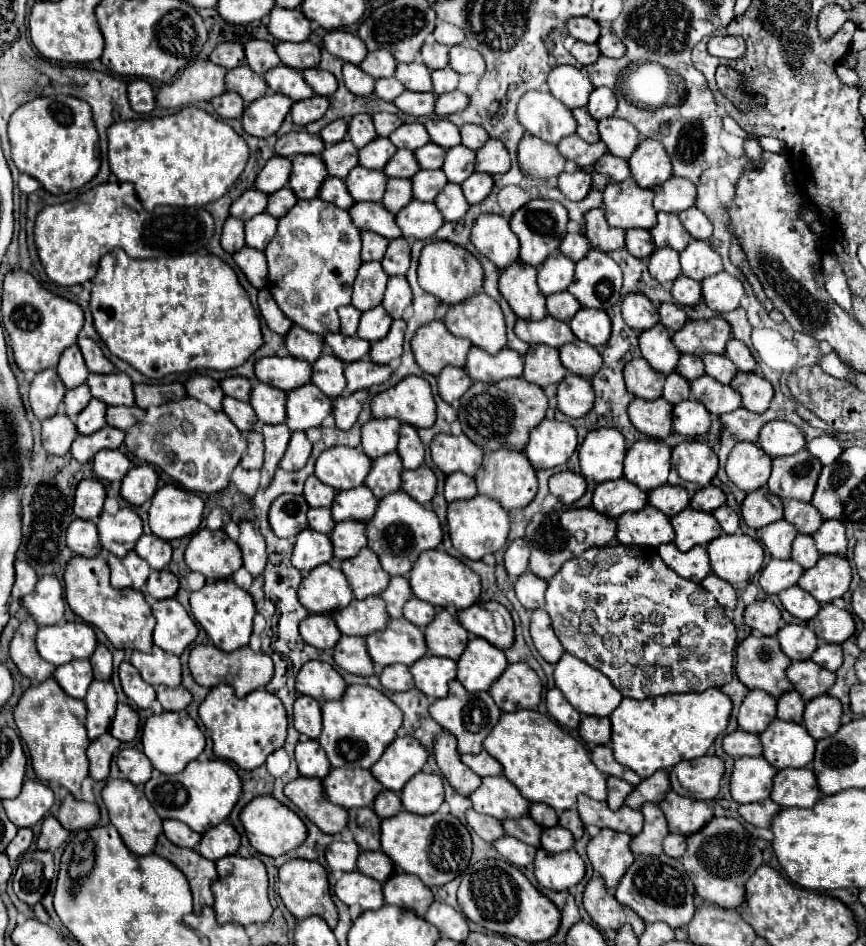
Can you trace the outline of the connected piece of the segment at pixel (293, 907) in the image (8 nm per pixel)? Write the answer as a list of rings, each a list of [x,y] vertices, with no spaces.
[[[288,859],[278,869],[278,895],[296,919],[302,921],[310,915],[318,915],[318,917],[324,917],[326,923],[332,929],[336,927],[338,911],[336,911],[336,905],[334,905],[332,897],[328,897],[330,895],[330,891],[328,891],[328,873],[320,863],[308,863],[308,859]]]

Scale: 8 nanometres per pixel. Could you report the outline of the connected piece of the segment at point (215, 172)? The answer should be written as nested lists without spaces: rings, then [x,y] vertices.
[[[186,107],[168,117],[118,121],[108,127],[110,169],[120,181],[134,183],[148,211],[158,205],[202,207],[220,199],[242,175],[248,157],[244,137],[198,107]]]

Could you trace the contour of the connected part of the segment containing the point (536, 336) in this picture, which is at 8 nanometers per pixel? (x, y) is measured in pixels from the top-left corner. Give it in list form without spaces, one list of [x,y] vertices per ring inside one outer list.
[[[544,317],[542,321],[524,321],[524,319],[518,319],[516,321],[516,335],[530,343],[530,345],[536,345],[536,343],[546,343],[550,341],[550,347],[562,347],[564,343],[572,343],[576,337],[572,333],[572,329],[568,327],[568,323],[564,321],[558,321],[554,317]]]

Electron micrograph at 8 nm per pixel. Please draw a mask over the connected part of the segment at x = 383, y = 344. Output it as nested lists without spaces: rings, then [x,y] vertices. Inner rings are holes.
[[[396,319],[390,327],[390,333],[372,343],[370,349],[370,361],[374,363],[390,363],[392,359],[398,359],[402,355],[402,341],[404,341],[404,331],[406,331],[406,321]]]

